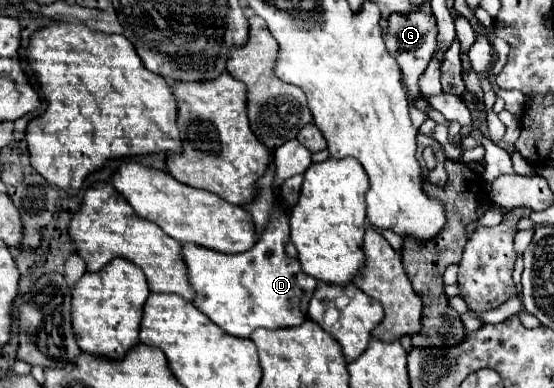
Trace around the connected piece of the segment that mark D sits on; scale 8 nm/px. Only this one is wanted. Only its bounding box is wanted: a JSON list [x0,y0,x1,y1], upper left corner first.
[182,207,316,337]

